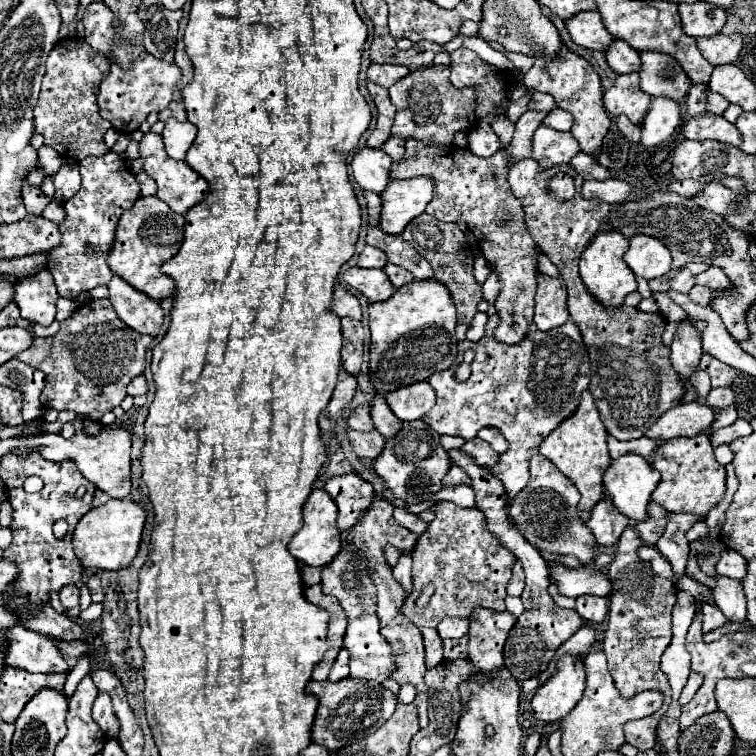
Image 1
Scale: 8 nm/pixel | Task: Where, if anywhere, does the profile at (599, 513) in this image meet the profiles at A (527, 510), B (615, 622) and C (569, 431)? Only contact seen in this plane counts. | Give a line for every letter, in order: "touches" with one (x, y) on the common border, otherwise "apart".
A: touches (592, 535)
B: touches (621, 533)
C: touches (591, 509)

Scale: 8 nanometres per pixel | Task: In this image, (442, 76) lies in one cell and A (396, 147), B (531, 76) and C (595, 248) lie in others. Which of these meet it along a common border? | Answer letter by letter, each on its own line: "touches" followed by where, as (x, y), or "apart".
A: touches (398, 136)
B: apart
C: apart

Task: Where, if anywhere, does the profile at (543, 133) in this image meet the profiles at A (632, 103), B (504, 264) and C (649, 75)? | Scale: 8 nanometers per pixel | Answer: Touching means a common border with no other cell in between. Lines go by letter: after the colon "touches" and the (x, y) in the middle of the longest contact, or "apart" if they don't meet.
A: apart
B: touches (532, 138)
C: apart

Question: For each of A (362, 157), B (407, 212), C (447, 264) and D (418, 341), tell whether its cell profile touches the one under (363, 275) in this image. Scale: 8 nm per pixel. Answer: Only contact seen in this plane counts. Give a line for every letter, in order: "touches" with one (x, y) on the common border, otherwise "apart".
A: apart
B: apart
C: apart
D: touches (384, 299)

